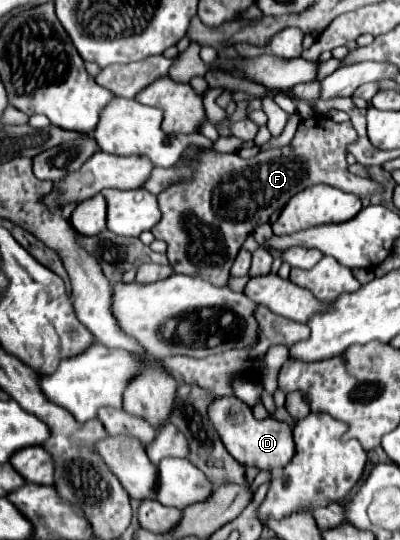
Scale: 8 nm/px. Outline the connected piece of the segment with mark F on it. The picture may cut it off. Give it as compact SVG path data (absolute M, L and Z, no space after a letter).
M314 115L310 119L304 119L298 125L298 131L290 145L282 149L260 151L256 157L250 157L250 159L242 159L238 153L220 153L216 149L200 149L190 161L190 167L194 167L192 179L174 183L158 195L162 219L152 229L152 235L168 243L166 255L176 273L200 275L202 279L214 285L226 285L232 261L238 249L242 247L242 243L246 241L246 235L250 235L258 225L266 223L272 213L284 209L284 205L306 187L324 183L324 185L332 185L336 189L354 193L358 197L384 193L382 183L376 183L372 179L362 179L348 171L348 161L346 161L348 145L356 141L358 141L358 135L352 123L334 123L328 115Z

